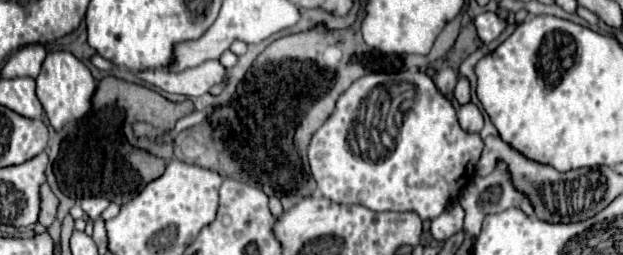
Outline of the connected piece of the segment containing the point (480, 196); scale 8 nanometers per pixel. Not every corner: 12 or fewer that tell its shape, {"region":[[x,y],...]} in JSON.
{"region":[[506,166],[476,176],[458,202],[464,230],[480,234],[488,214],[522,208],[534,216],[526,194],[514,190]]}

